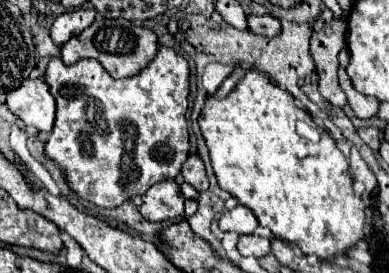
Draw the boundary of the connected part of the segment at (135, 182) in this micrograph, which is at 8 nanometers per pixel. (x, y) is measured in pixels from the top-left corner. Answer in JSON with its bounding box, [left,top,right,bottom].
[44,46,190,208]

